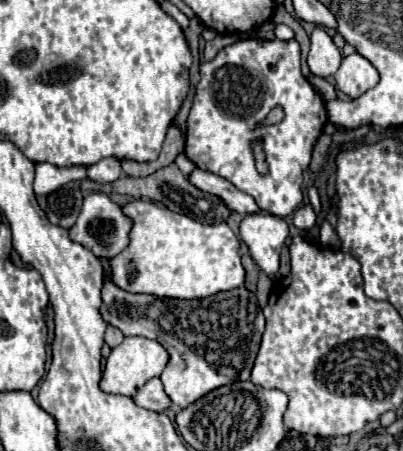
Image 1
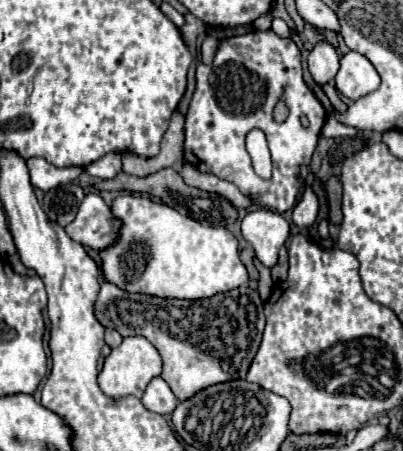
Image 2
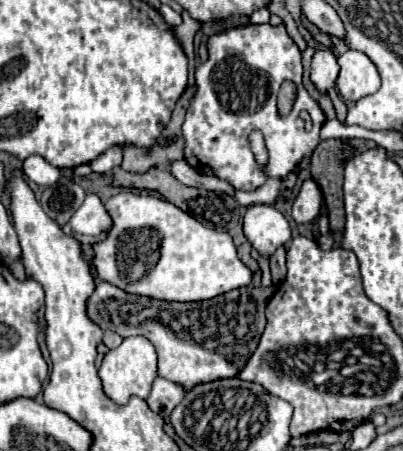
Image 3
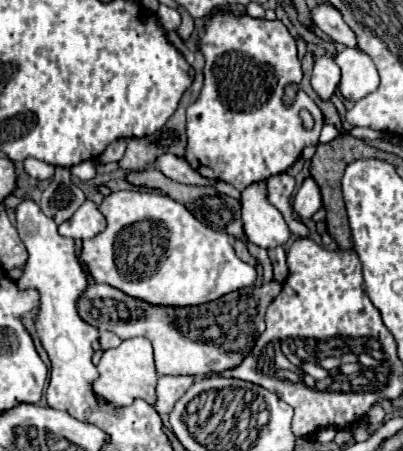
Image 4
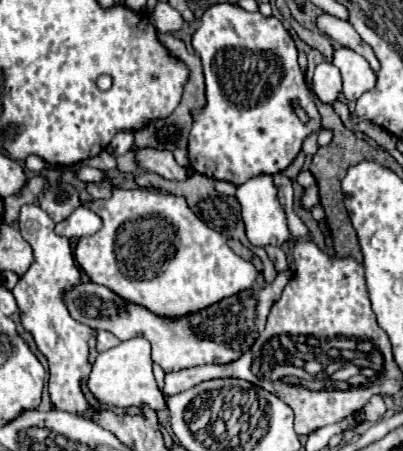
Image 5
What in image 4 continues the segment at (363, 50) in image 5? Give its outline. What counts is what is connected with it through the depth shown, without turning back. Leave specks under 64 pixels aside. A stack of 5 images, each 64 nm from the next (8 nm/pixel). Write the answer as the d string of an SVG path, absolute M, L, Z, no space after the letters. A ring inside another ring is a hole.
M318 4L318 8L312 10L312 20L334 42L358 50L356 34L352 32L352 28L348 28L348 24L344 24L344 18L340 16L340 12L336 8L326 6L326 4Z

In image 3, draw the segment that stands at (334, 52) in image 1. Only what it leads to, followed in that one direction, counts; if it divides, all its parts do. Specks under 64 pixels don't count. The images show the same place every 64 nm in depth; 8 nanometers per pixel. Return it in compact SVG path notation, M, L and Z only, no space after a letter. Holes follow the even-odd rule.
M316 50L312 58L312 72L310 72L310 80L316 86L316 90L328 94L328 90L334 88L336 84L338 72L340 66L336 62L336 56L330 50Z

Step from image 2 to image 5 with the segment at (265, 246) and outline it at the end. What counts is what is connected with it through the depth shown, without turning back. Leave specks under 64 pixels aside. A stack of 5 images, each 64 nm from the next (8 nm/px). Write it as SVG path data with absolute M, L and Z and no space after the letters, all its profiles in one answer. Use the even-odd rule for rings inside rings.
M252 176L252 180L244 182L236 188L236 198L242 206L242 220L246 226L246 236L254 246L282 246L290 240L290 228L286 220L286 212L278 198L278 186L274 176Z

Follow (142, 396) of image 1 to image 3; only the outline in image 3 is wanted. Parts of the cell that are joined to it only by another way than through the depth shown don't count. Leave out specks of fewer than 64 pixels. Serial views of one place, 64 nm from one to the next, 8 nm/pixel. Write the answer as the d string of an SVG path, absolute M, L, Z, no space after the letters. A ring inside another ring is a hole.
M156 378L152 392L148 396L148 406L160 414L160 416L170 416L170 412L176 408L176 404L180 404L182 396L184 396L184 388L180 388L180 384L172 384L170 380L164 378Z

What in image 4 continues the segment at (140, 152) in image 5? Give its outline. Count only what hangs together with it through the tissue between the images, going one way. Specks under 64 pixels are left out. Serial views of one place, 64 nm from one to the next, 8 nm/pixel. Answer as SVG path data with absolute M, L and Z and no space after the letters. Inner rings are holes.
M172 154L158 156L154 160L154 168L158 168L164 176L168 176L176 182L182 182L182 184L212 184L212 186L216 184L214 180L208 180L208 178L200 176L196 170L192 170L184 158L178 158Z

